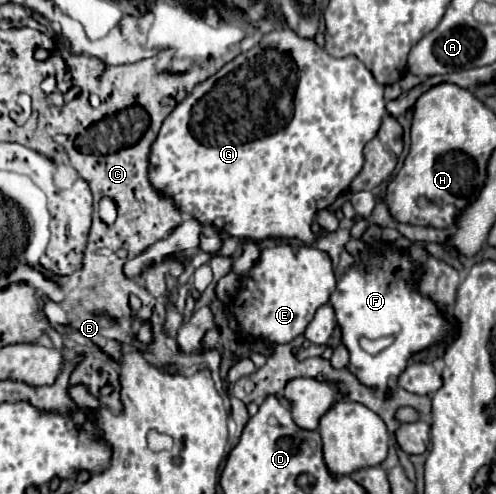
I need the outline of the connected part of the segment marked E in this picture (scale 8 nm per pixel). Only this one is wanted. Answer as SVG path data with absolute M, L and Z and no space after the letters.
M281 244L261 248L259 260L241 276L239 288L227 304L227 312L237 320L243 340L265 338L273 344L287 344L305 332L319 306L327 304L337 278L327 252L307 244Z

